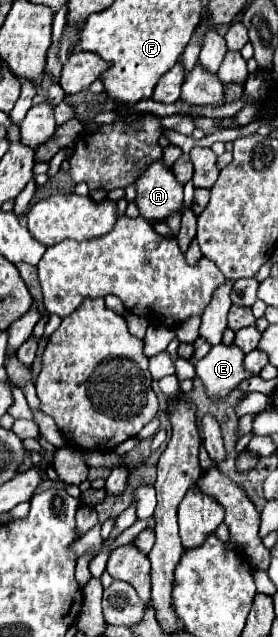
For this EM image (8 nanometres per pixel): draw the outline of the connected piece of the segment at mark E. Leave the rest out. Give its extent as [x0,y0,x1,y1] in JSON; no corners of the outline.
[194,345,252,401]

